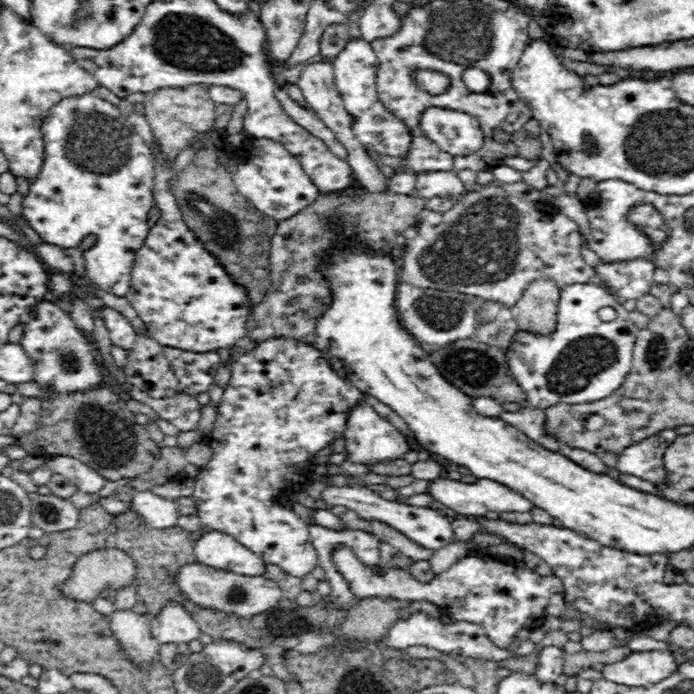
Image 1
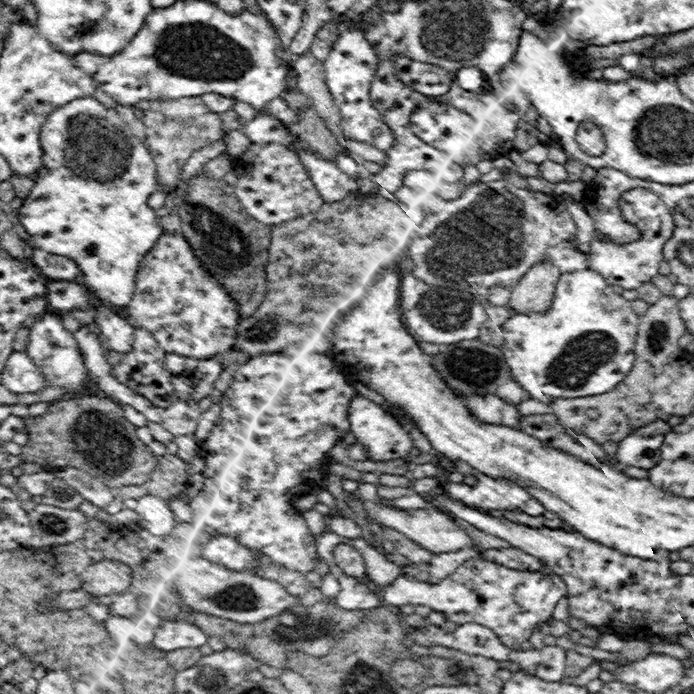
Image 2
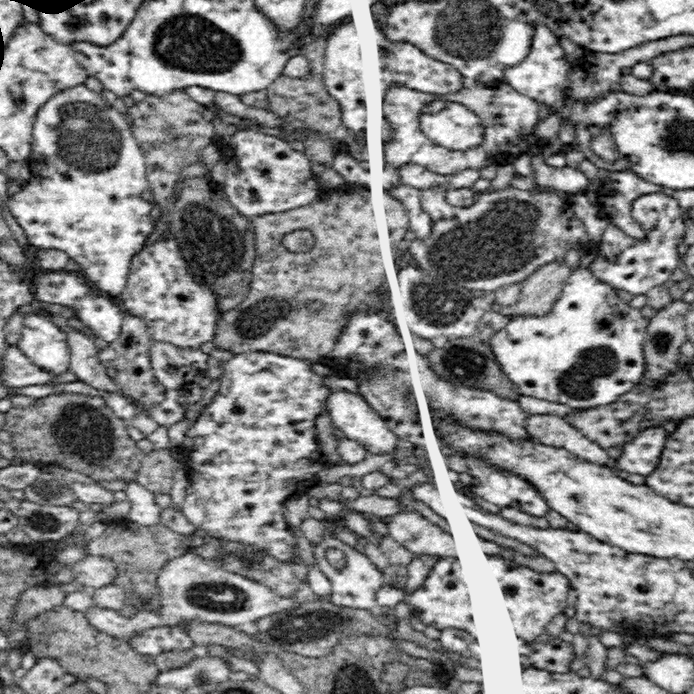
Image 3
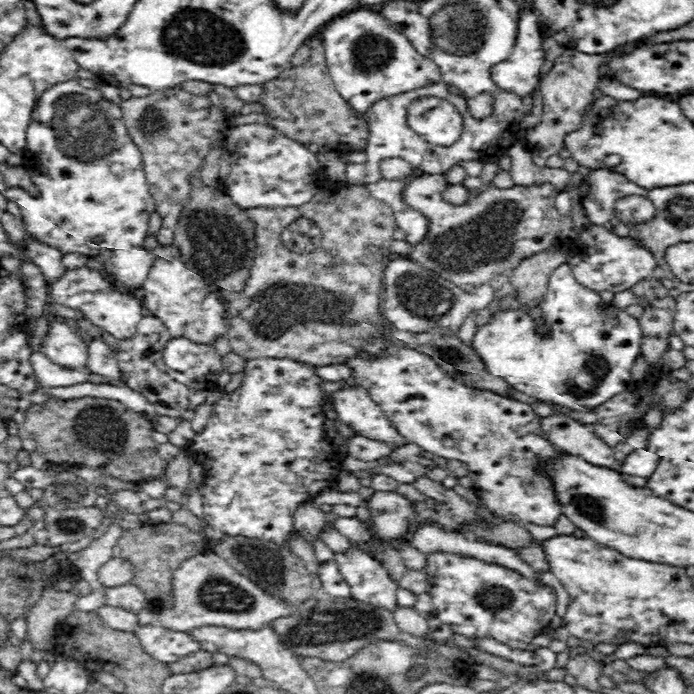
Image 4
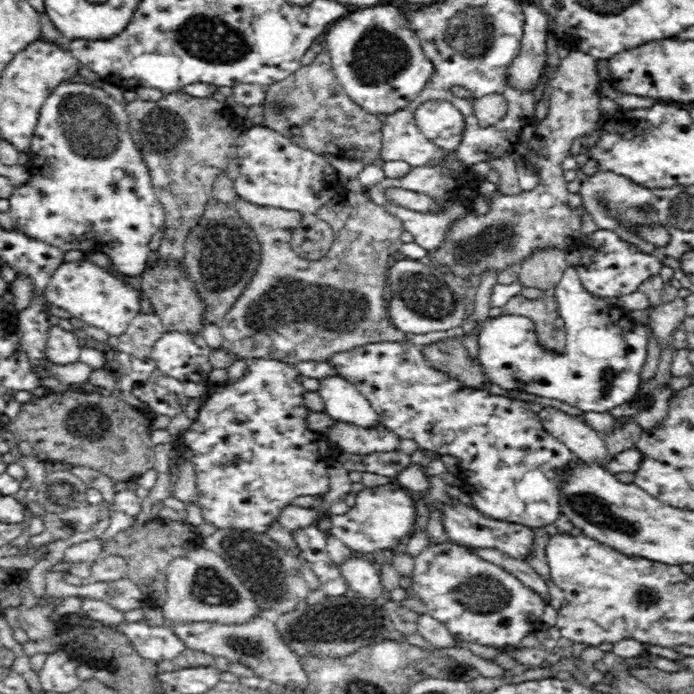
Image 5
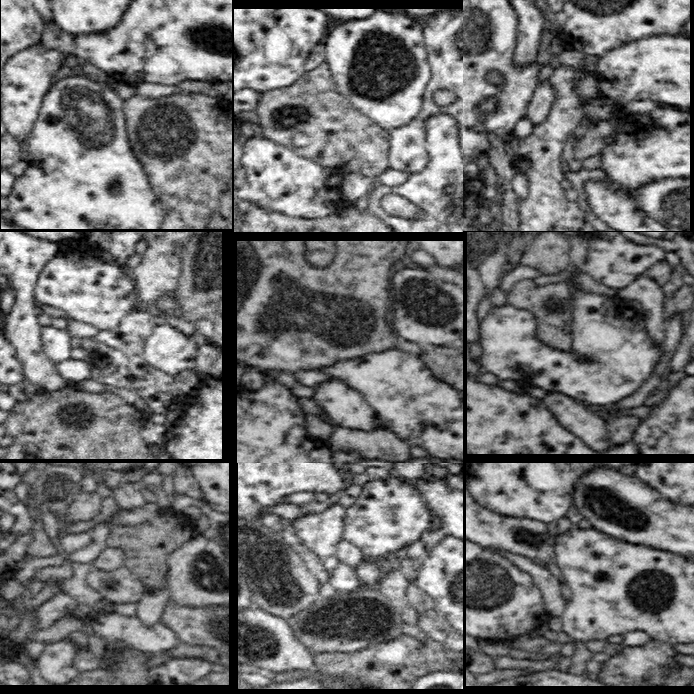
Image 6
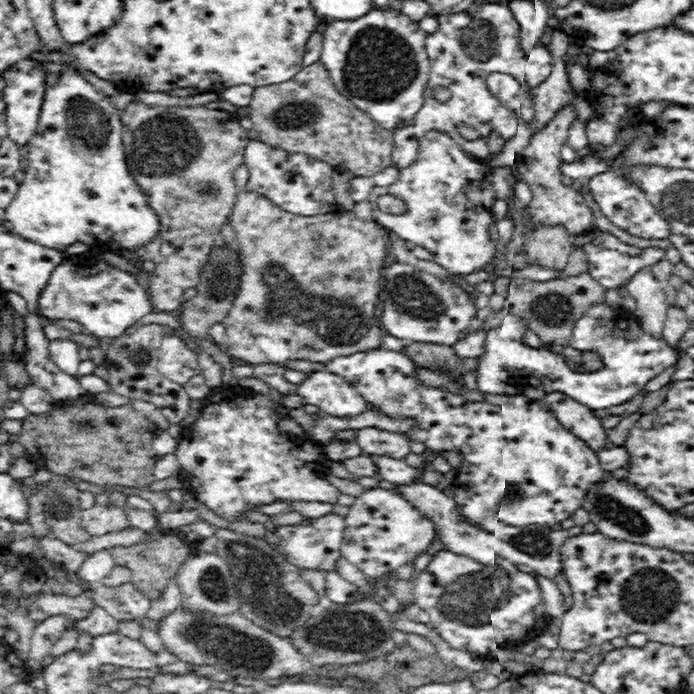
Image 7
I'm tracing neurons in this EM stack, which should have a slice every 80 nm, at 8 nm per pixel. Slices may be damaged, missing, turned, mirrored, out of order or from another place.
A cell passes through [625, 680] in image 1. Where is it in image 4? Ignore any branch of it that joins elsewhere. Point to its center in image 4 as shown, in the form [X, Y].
[668, 687]

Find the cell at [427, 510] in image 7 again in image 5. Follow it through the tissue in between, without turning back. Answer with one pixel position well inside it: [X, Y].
[466, 526]

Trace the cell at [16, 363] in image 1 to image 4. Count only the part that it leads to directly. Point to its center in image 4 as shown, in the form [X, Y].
[48, 374]

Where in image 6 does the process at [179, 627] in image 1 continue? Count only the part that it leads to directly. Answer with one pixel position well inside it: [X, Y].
[116, 628]

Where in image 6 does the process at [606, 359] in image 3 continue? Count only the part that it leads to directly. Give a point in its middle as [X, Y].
[612, 355]

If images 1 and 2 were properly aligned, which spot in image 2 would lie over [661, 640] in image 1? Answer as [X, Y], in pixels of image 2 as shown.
[667, 642]

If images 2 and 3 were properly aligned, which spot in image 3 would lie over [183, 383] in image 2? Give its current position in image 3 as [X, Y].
[172, 376]

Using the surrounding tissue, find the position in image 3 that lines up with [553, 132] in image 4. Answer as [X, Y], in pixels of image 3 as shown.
[571, 133]

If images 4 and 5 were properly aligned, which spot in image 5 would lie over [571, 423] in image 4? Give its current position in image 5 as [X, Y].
[563, 420]

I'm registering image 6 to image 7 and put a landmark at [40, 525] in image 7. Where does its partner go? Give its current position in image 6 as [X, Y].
[37, 509]

